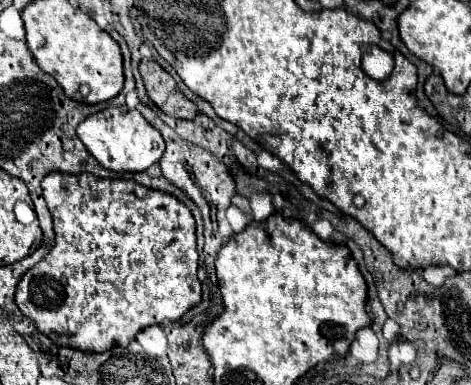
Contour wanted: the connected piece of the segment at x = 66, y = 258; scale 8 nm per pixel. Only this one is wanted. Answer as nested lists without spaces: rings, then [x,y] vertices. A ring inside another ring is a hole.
[[[50,172],[42,180],[42,192],[54,218],[56,242],[52,250],[22,276],[16,290],[16,304],[52,342],[90,352],[110,350],[114,344],[128,346],[142,328],[178,320],[192,306],[200,304],[202,292],[196,276],[198,252],[194,216],[176,196],[150,190],[132,180],[96,178],[86,172]]]

